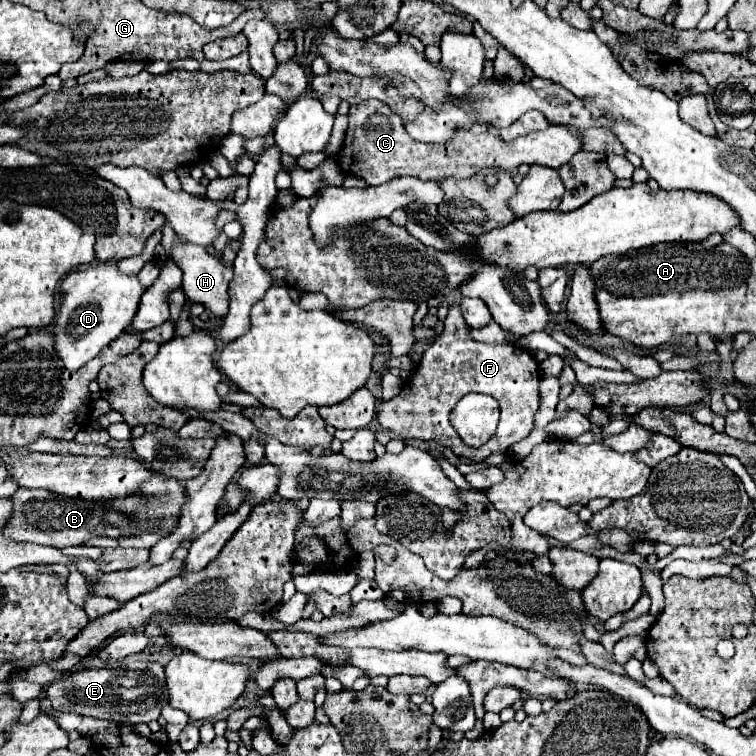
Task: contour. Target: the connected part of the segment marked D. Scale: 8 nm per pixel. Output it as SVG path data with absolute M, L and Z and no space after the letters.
M88 263L84 269L72 271L62 283L62 303L56 319L56 351L62 357L68 371L80 369L94 359L102 347L114 341L130 323L138 311L140 297L146 291L138 275L126 275L118 269L118 263Z

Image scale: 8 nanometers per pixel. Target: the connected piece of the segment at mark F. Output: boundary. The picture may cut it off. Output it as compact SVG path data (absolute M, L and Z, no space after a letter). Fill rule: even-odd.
M458 303L450 305L448 315L444 319L444 333L440 337L436 337L436 341L424 351L416 373L406 383L406 389L410 389L410 393L400 393L392 401L382 401L380 403L378 421L384 429L396 433L400 439L404 439L404 437L414 437L414 439L422 439L422 441L434 439L434 441L450 447L456 455L470 457L474 461L480 461L482 457L486 457L494 451L506 453L506 449L510 445L524 439L534 429L534 415L538 413L538 407L540 407L540 397L538 397L540 369L538 369L538 363L536 363L534 355L526 349L520 349L520 347L508 345L508 343L480 343L480 341L474 341L470 337L470 331L472 329L468 327L468 323L464 321L464 317L460 313L460 305ZM470 391L492 395L500 403L500 411L502 411L500 425L498 425L498 431L496 431L494 439L490 443L486 443L482 449L468 449L460 441L460 437L456 437L456 429L450 425L450 411Z

